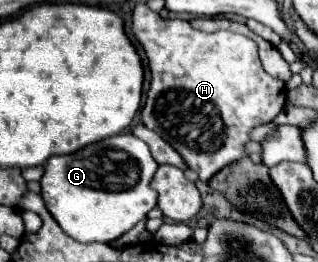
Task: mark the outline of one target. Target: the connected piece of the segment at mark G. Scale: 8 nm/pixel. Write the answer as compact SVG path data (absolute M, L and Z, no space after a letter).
M117 134L81 150L65 156L53 156L45 164L45 172L41 182L41 198L49 208L51 216L57 224L77 242L111 242L131 230L137 222L141 222L147 212L157 204L157 192L149 188L149 182L157 170L157 162L153 160L149 148L143 140L135 138L133 134Z

